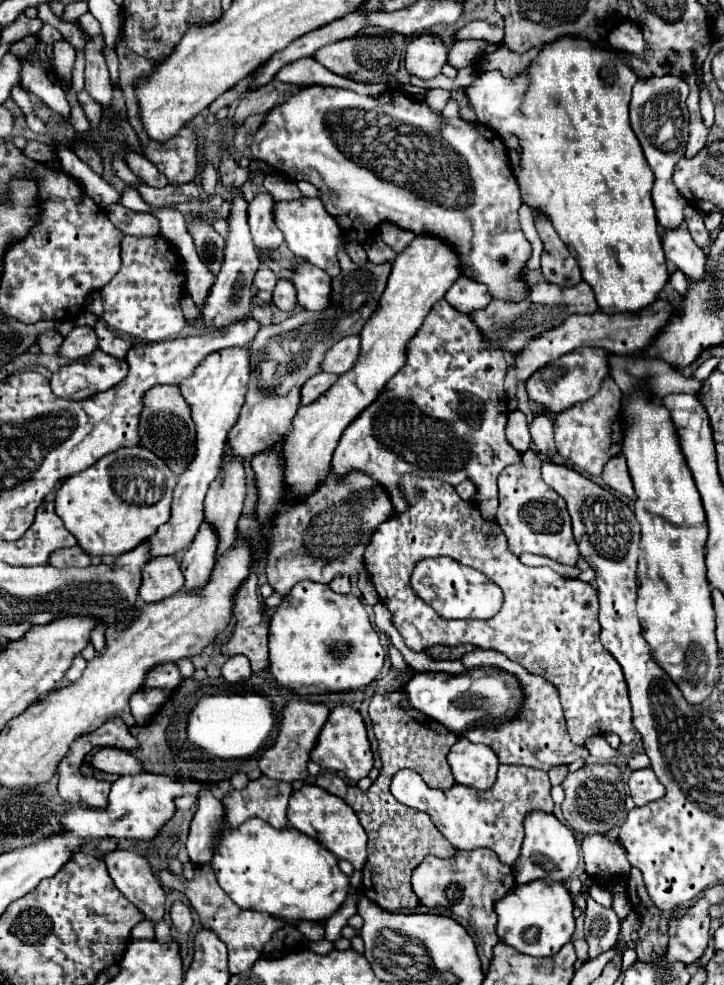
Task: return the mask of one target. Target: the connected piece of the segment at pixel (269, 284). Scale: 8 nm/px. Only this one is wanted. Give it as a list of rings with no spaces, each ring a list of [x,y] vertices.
[[[262,264],[262,266],[258,268],[256,276],[254,276],[254,286],[256,286],[258,290],[268,290],[268,292],[272,292],[274,286],[276,286],[276,282],[278,282],[276,274],[274,274],[268,266]]]

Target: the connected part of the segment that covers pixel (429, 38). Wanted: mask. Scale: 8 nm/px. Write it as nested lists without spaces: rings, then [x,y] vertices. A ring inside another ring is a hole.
[[[422,34],[414,38],[406,48],[406,70],[412,76],[430,80],[440,74],[442,66],[446,64],[446,54],[448,50],[438,34]]]

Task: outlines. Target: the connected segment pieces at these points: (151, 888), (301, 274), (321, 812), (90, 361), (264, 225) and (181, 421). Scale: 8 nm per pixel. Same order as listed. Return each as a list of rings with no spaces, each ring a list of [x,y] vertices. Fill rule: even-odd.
[[[114,850],[110,854],[106,854],[104,862],[108,866],[108,874],[112,876],[116,888],[152,922],[158,922],[164,918],[164,902],[166,902],[166,896],[164,896],[164,890],[152,870],[152,866],[148,864],[148,855],[154,851],[150,850],[147,855],[140,856],[136,852],[130,852],[130,850]]]
[[[304,262],[294,270],[292,282],[298,292],[298,304],[304,310],[322,312],[332,302],[332,278],[310,262]]]
[[[306,784],[304,788],[292,792],[288,804],[288,820],[292,828],[318,840],[336,858],[348,860],[354,870],[362,870],[362,866],[366,864],[366,832],[360,820],[356,820],[352,808],[348,808],[348,804],[344,804],[338,796],[332,796],[330,792],[324,792],[314,784]]]
[[[92,352],[84,360],[76,360],[70,366],[62,366],[52,374],[50,386],[52,392],[60,398],[68,400],[84,400],[94,396],[100,390],[108,390],[122,382],[128,374],[128,364],[124,358],[106,356],[106,352]],[[66,388],[82,388],[74,394],[68,394]]]
[[[268,192],[256,194],[256,198],[248,206],[248,224],[252,230],[252,238],[256,248],[262,252],[274,252],[284,242],[282,232],[274,224],[272,208],[274,208],[274,200]]]
[[[154,386],[144,396],[144,412],[140,418],[140,438],[144,448],[152,450],[156,456],[160,456],[168,468],[180,476],[184,468],[192,462],[192,456],[196,454],[196,432],[194,432],[190,408],[180,394],[178,386]],[[192,428],[192,436],[190,436]]]

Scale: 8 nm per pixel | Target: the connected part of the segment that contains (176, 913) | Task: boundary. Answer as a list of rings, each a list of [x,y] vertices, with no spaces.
[[[176,900],[172,904],[172,910],[170,910],[170,916],[172,916],[172,926],[178,930],[178,932],[190,932],[194,920],[192,920],[192,910],[186,902],[182,900]]]

